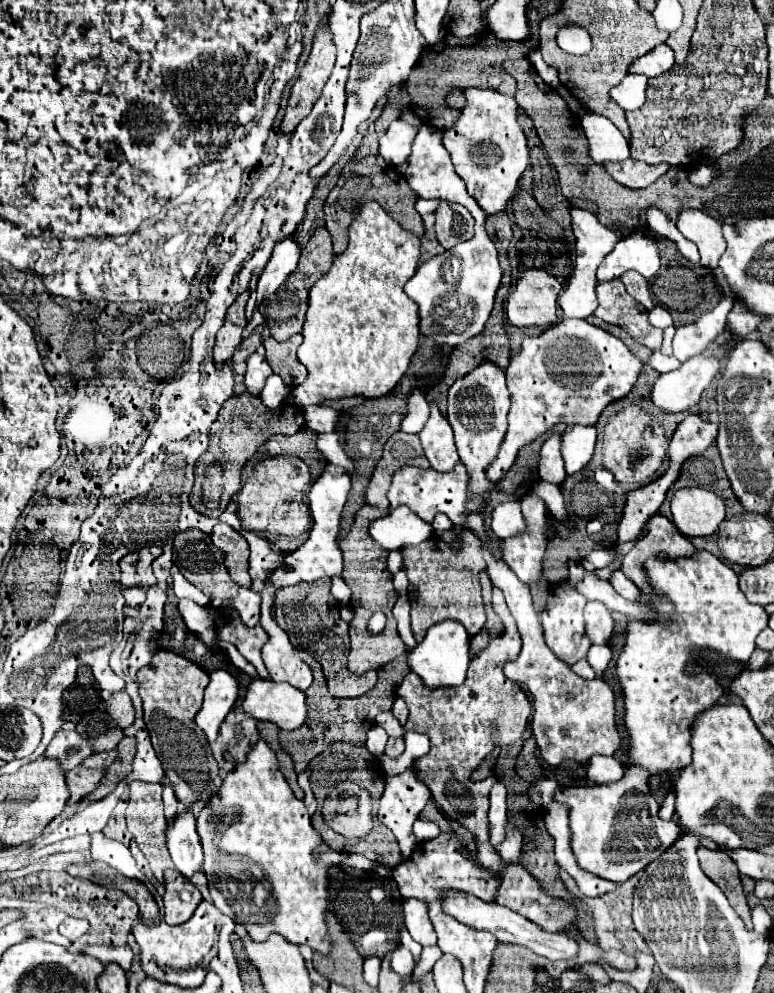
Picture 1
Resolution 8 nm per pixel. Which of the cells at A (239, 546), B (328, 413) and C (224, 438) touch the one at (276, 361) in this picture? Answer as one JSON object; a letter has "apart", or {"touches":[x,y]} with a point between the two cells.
{"A":"apart","B":"apart","C":"apart"}

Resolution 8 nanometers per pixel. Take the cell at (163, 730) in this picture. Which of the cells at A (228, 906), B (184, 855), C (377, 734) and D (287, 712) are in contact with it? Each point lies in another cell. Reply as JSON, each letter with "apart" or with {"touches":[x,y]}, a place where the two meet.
{"A":{"touches":[211,799]},"B":{"touches":[190,808]},"C":"apart","D":"apart"}

